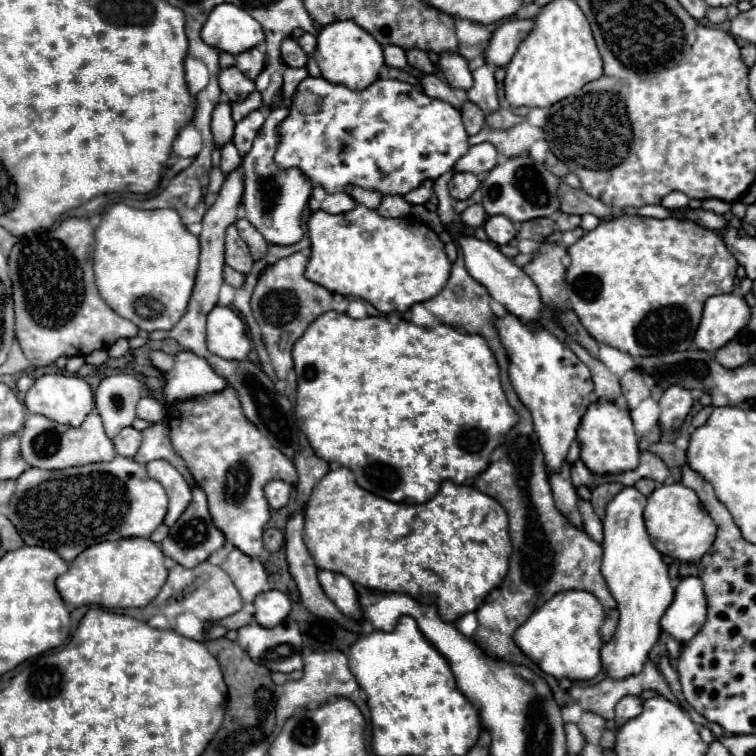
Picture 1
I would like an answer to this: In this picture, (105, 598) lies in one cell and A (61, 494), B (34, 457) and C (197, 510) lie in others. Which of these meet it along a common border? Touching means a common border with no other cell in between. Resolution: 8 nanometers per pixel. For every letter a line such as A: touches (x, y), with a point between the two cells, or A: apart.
A: touches (108, 540)
B: apart
C: touches (162, 552)

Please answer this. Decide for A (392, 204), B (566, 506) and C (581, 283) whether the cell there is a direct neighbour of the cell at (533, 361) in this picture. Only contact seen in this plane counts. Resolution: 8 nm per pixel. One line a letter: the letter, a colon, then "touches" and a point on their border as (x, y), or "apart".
A: apart
B: touches (560, 469)
C: apart

